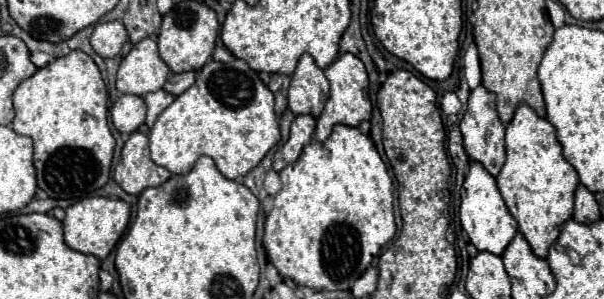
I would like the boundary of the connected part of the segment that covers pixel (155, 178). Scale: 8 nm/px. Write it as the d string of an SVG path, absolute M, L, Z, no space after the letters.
M141 131L131 133L115 167L115 181L119 187L131 195L139 195L147 187L163 185L169 177L171 173L165 167L159 167L151 161L147 135Z

